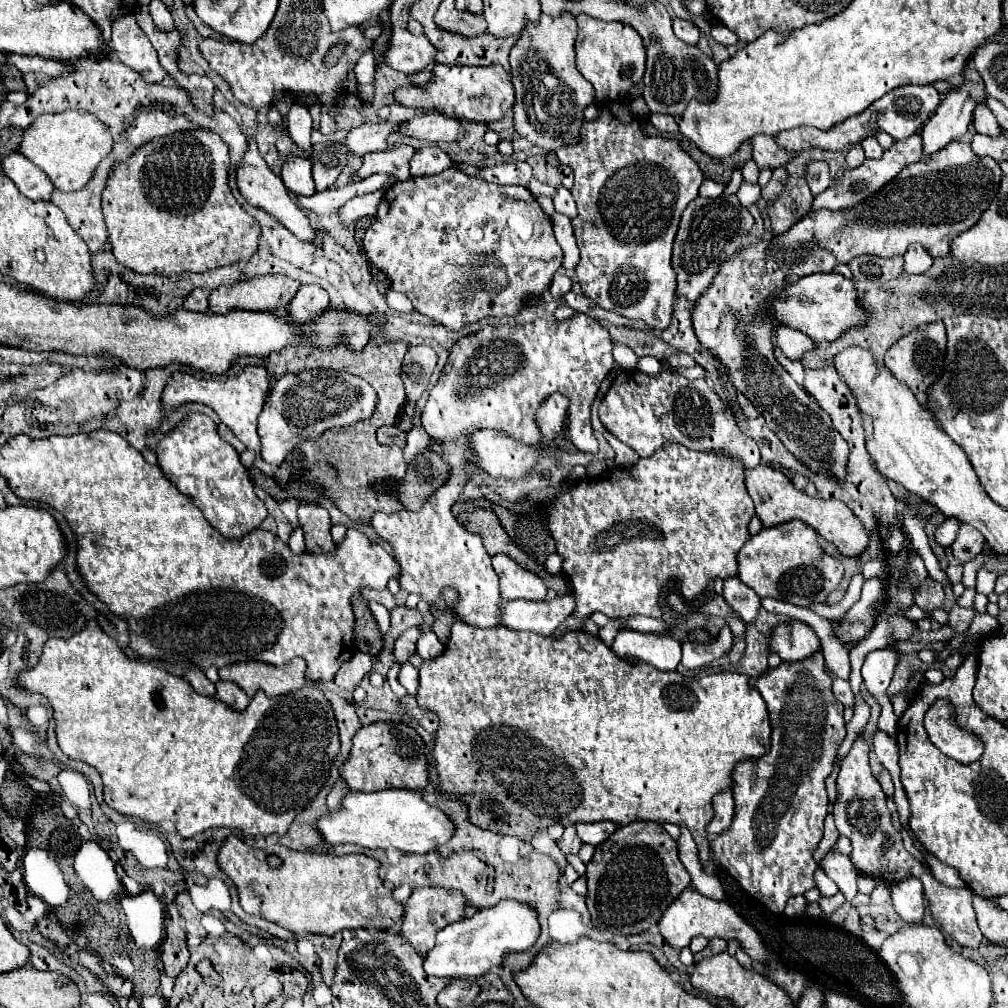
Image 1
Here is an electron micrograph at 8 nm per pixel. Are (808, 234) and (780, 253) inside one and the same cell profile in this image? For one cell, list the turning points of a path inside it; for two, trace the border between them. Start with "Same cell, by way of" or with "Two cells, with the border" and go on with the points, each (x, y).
Same cell, by way of (792, 238)

